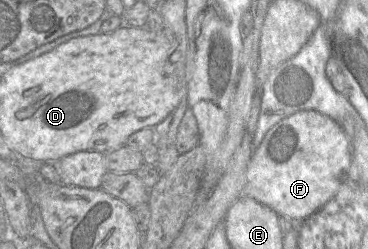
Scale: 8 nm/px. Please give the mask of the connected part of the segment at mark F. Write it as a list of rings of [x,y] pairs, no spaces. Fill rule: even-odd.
[[[299,111],[275,124],[254,150],[246,171],[243,194],[255,199],[295,223],[321,209],[349,178],[352,143],[344,129],[332,118],[317,111]]]

